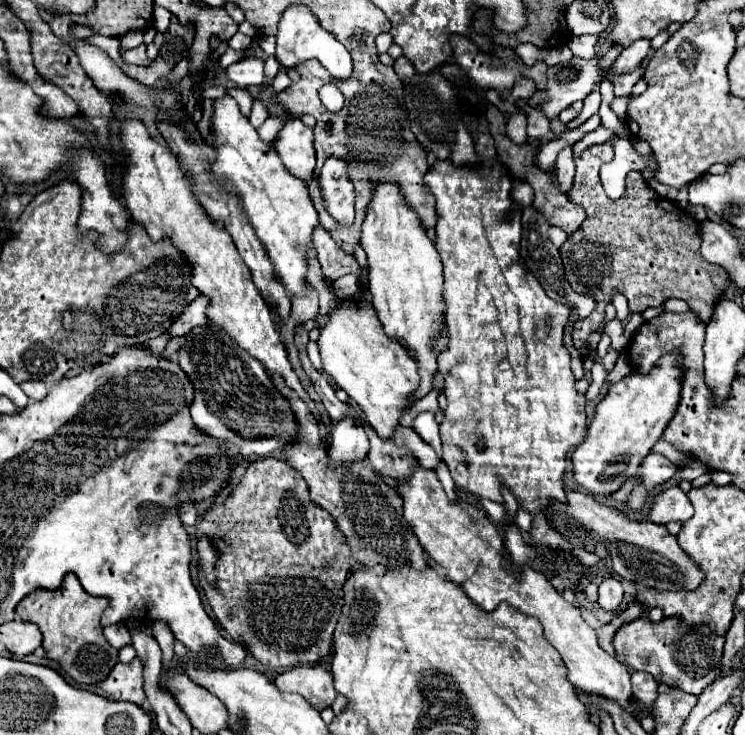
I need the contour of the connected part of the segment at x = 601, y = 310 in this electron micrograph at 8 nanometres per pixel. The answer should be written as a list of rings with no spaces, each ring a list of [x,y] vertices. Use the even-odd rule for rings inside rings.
[[[609,143],[593,145],[575,159],[577,173],[569,193],[569,201],[581,205],[587,219],[581,231],[569,235],[561,247],[565,275],[577,293],[589,295],[597,301],[595,311],[577,321],[573,327],[573,341],[583,359],[591,357],[589,337],[605,321],[605,305],[615,293],[623,293],[629,299],[631,311],[645,311],[647,307],[659,307],[669,297],[677,297],[689,303],[705,323],[711,317],[711,303],[729,285],[729,277],[723,267],[707,263],[699,253],[697,221],[685,209],[679,209],[669,199],[659,199],[657,193],[643,181],[639,171],[627,173],[627,189],[619,199],[607,199],[607,193],[599,181],[599,169],[603,163],[613,161],[613,147]]]

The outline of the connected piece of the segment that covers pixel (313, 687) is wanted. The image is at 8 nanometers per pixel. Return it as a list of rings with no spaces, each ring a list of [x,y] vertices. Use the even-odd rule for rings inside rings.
[[[301,665],[291,671],[285,671],[277,675],[275,685],[281,691],[305,697],[317,711],[331,707],[337,697],[337,691],[333,687],[333,677],[321,665]]]

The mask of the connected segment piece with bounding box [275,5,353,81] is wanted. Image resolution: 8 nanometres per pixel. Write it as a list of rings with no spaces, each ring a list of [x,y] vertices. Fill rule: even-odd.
[[[291,5],[283,13],[283,17],[279,21],[279,31],[277,31],[277,53],[275,55],[285,69],[297,67],[301,61],[305,61],[309,57],[317,57],[321,61],[321,65],[337,81],[345,81],[353,73],[353,61],[351,61],[351,55],[345,49],[345,45],[337,43],[335,37],[331,37],[331,33],[321,29],[321,25],[317,23],[317,19],[313,17],[313,13],[307,5]]]

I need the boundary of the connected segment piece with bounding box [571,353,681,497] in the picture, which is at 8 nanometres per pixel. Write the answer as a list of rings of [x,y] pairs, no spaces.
[[[669,353],[649,375],[631,373],[615,383],[607,397],[597,405],[585,441],[573,451],[573,479],[591,495],[611,497],[649,455],[655,441],[671,421],[681,393],[681,369],[677,355]]]

